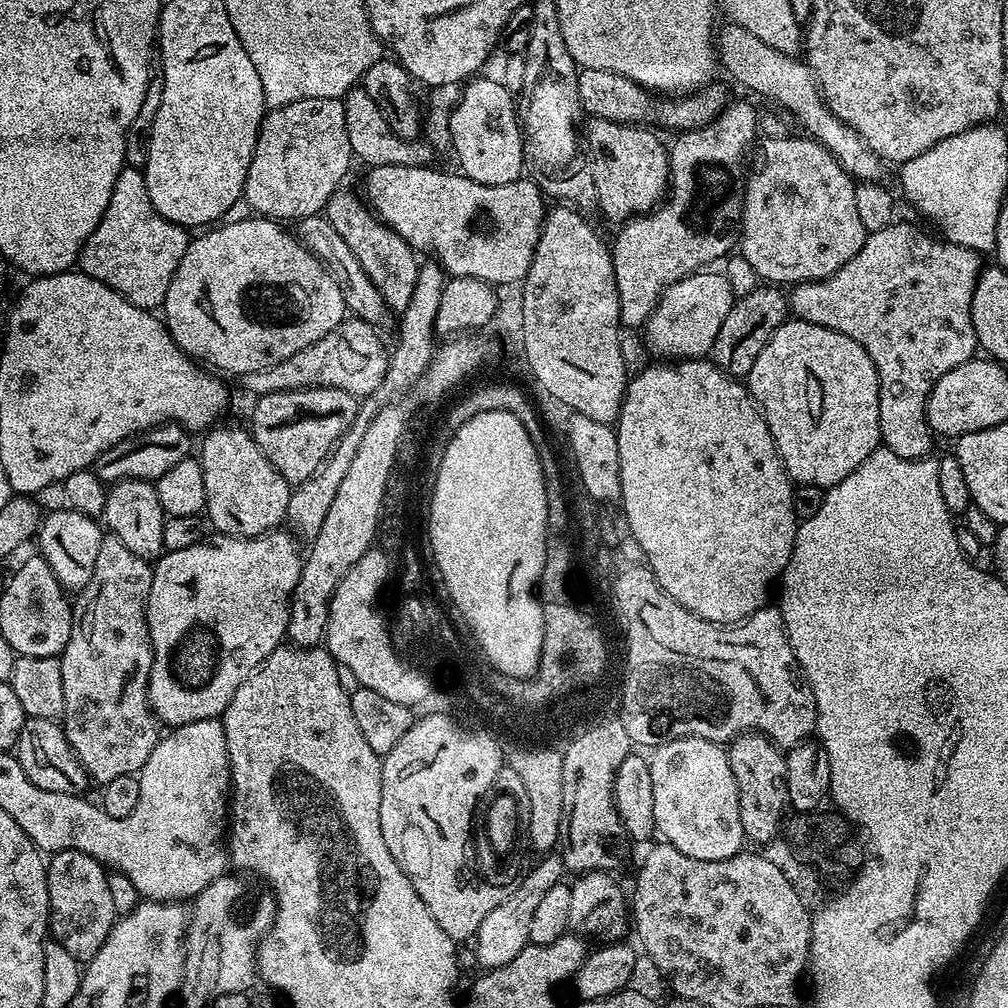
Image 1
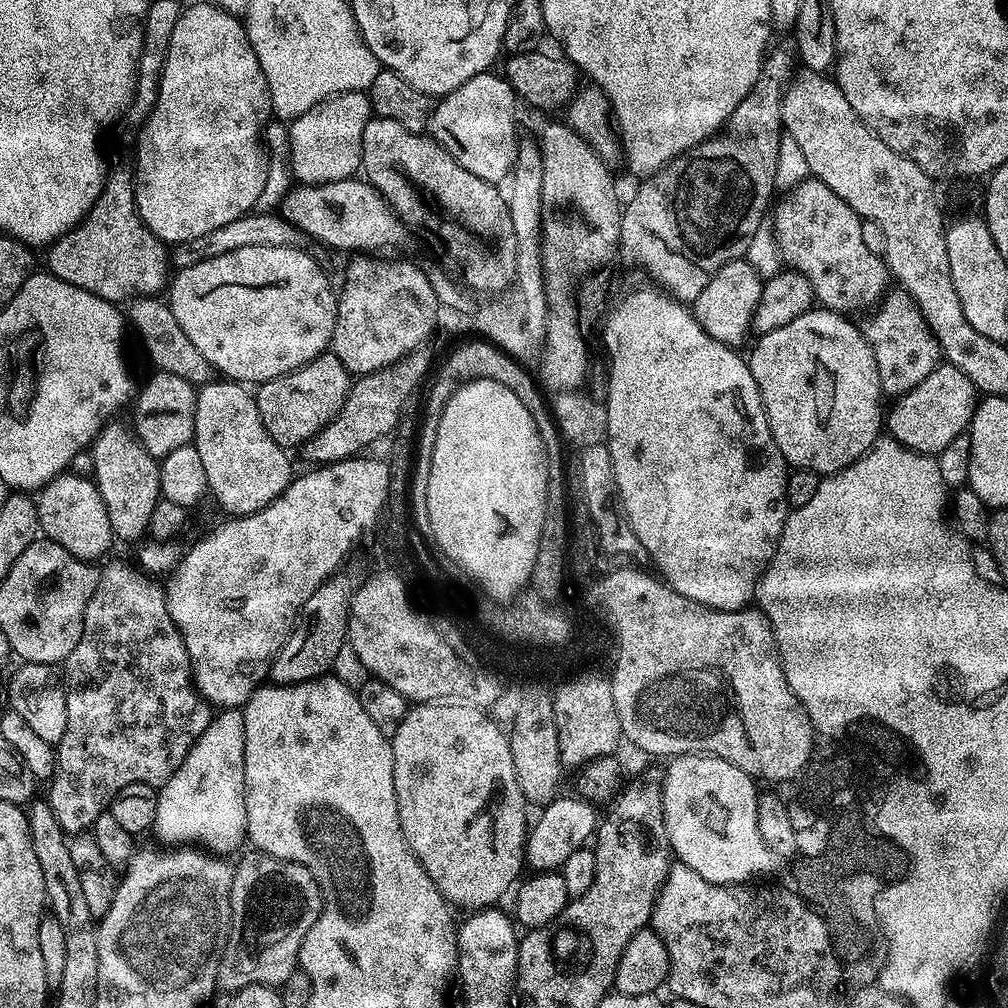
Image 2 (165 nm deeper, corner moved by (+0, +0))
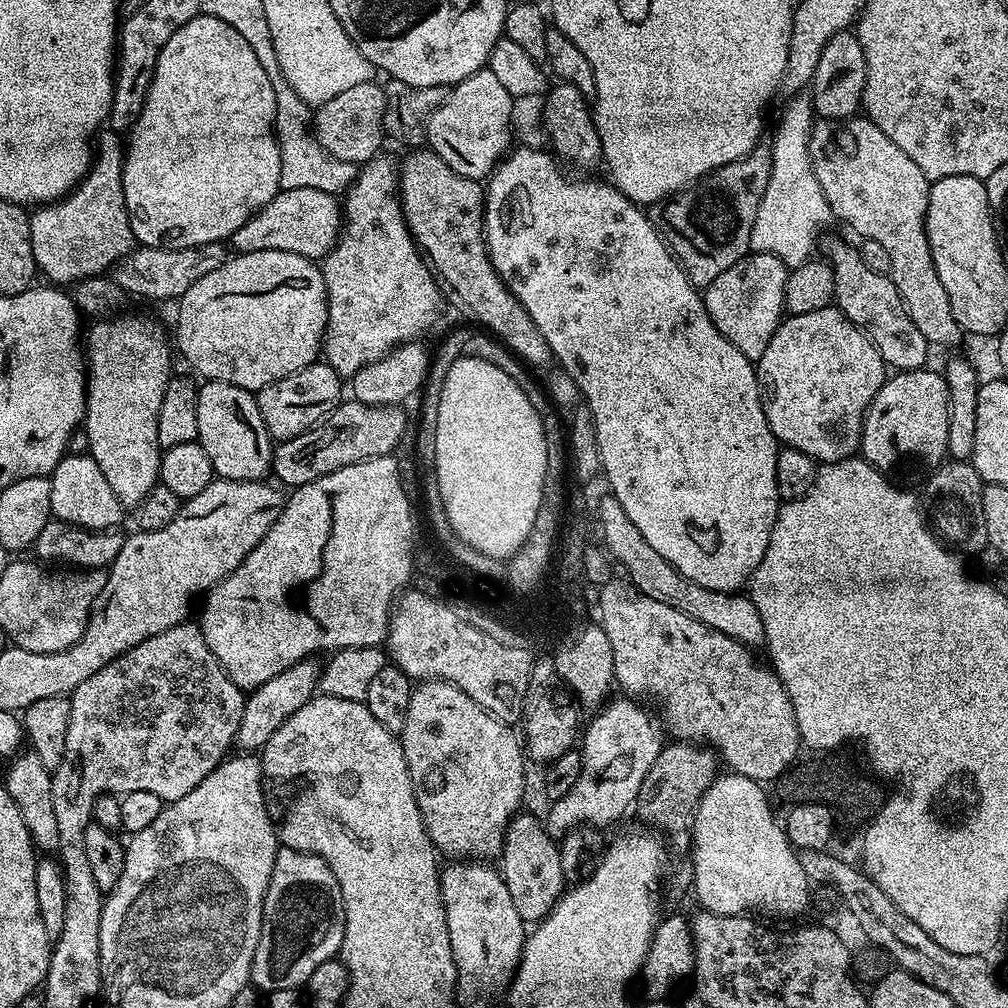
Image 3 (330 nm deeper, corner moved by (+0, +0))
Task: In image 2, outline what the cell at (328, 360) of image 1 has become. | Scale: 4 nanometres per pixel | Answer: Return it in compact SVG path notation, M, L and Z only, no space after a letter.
M141 298L131 301L129 312L126 312L127 319L136 327L136 332L140 335L140 340L144 343L144 352L152 359L152 368L158 372L174 374L177 378L186 378L194 386L211 384L217 379L216 367L210 362L206 362L206 357L202 355L194 342L182 334L182 326L178 326L178 318L170 310L170 306L160 298Z

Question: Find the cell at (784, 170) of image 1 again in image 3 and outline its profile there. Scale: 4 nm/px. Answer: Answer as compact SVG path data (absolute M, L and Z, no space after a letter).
M826 240L822 244L822 252L824 248L823 255L834 270L835 307L839 308L850 323L863 328L889 369L911 370L925 367L929 363L930 345L922 330L914 326L891 275L870 270L870 266L862 262L859 251L853 245L851 248L846 241Z

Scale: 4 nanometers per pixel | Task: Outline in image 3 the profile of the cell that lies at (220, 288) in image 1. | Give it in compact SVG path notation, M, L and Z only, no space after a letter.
M254 250L253 252L242 252L233 255L224 264L218 266L216 270L211 270L210 274L205 274L202 278L198 278L186 290L184 296L179 298L178 305L180 305L180 309L176 312L176 340L180 343L180 352L184 355L185 362L193 368L191 371L193 373L201 372L205 381L221 380L222 382L230 382L234 386L244 388L247 392L255 394L260 389L270 386L298 370L302 370L307 364L317 363L318 357L321 355L324 327L328 321L328 300L326 299L324 274L313 261L293 252Z

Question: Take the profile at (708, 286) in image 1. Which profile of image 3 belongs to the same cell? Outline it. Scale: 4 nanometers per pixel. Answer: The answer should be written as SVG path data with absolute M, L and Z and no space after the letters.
M752 252L734 262L730 270L722 270L722 274L718 274L718 278L703 289L704 305L714 326L718 326L722 335L734 342L734 346L738 346L748 360L755 362L762 358L785 315L784 299L789 271L782 258L765 252Z

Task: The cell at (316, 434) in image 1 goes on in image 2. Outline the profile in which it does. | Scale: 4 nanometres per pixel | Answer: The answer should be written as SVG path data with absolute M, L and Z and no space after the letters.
M331 351L315 356L310 363L287 372L273 380L259 385L254 395L258 414L262 414L262 422L281 448L292 450L292 447L303 446L309 438L316 436L324 427L340 413L348 398L350 373L342 366L342 362Z

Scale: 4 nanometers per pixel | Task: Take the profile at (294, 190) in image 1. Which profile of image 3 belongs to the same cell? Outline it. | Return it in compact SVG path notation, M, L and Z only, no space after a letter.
M367 80L319 105L314 112L314 131L317 142L334 158L357 166L367 164L378 155L380 143L386 140L383 87Z

